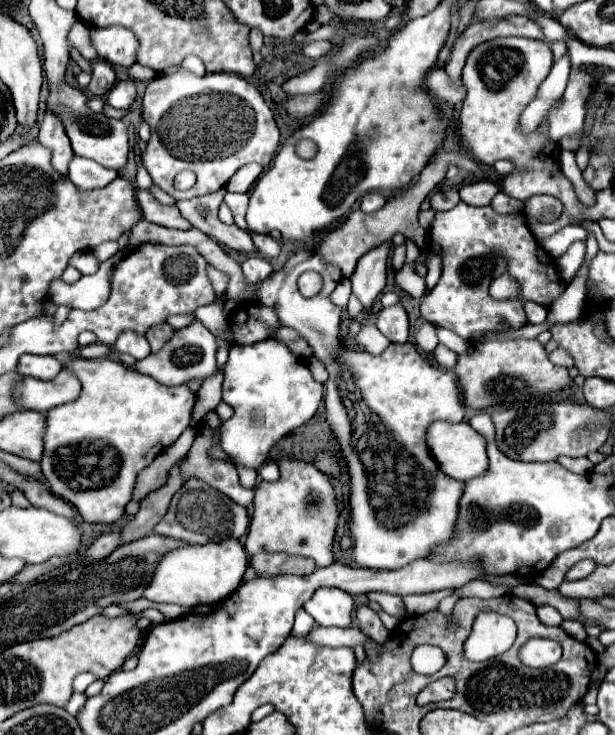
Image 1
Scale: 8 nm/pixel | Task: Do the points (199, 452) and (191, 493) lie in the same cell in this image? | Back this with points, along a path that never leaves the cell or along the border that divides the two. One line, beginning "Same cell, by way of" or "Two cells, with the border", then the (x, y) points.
Two cells, with the border (183, 483), (187, 483), (191, 479), (201, 480), (211, 486), (211, 488), (219, 490), (221, 495), (229, 496), (234, 502), (250, 509)

